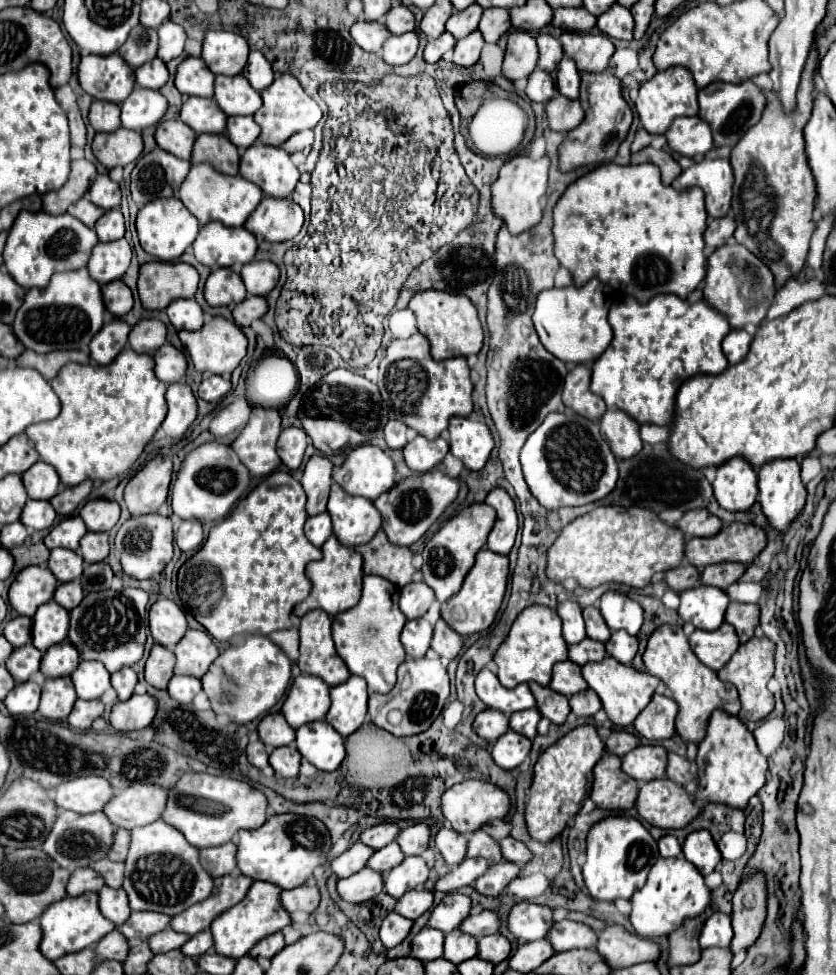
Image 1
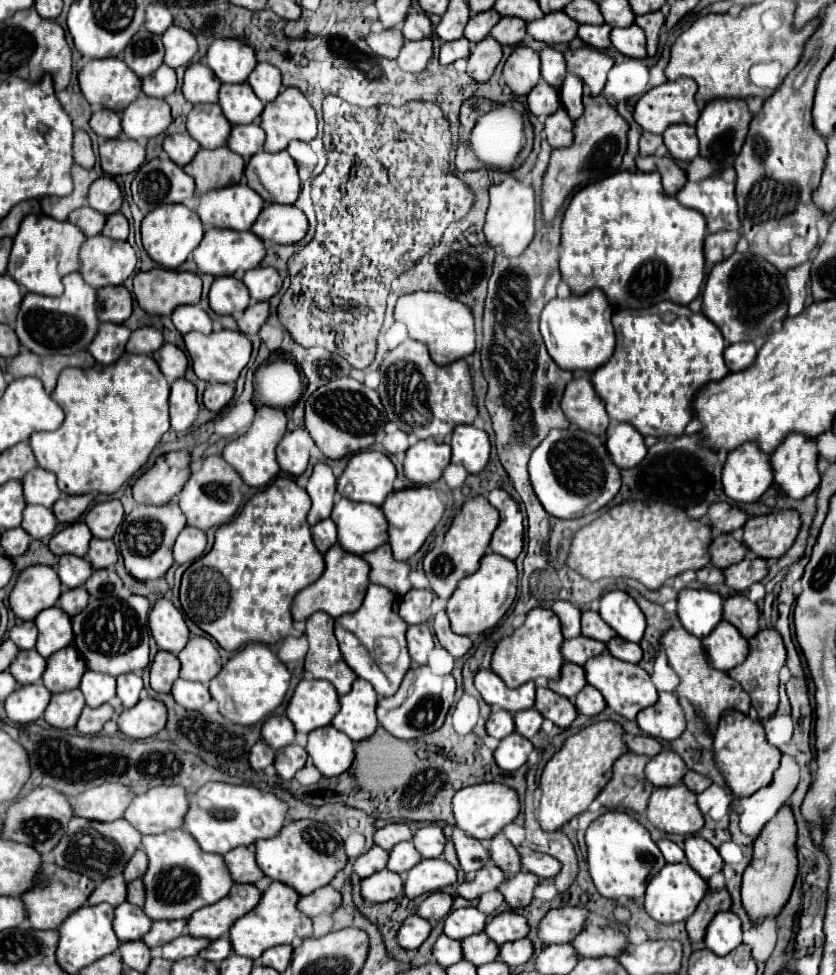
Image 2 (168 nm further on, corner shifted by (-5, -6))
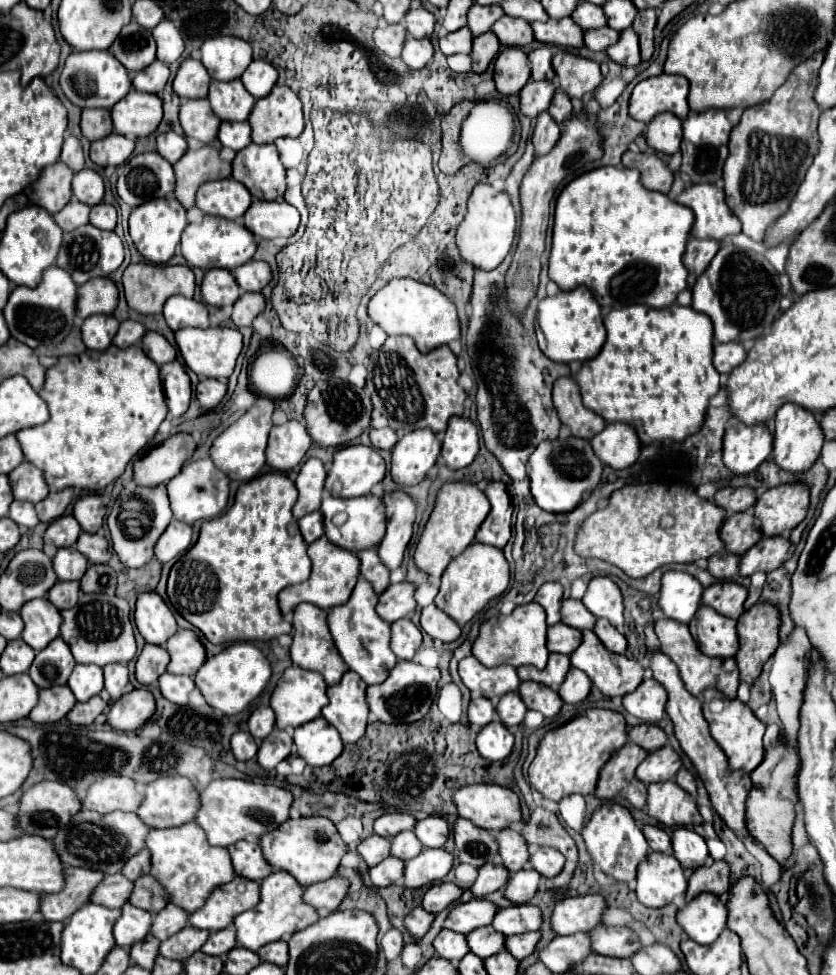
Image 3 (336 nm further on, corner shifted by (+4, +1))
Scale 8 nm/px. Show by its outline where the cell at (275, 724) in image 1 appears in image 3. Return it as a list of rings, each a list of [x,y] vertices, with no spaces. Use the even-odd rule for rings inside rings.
[[[259,706],[259,708],[255,708],[255,712],[249,716],[247,724],[249,724],[249,732],[253,734],[253,738],[255,738],[257,742],[261,742],[261,740],[265,740],[265,738],[273,732],[273,728],[275,728],[275,712],[271,710],[271,706]]]

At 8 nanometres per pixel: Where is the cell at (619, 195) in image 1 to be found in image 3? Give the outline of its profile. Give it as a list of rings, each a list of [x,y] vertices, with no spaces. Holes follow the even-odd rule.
[[[603,166],[591,170],[571,180],[557,198],[549,278],[561,290],[573,290],[581,284],[587,286],[601,306],[623,308],[631,304],[645,304],[665,308],[675,302],[683,288],[687,288],[689,272],[683,264],[683,254],[693,220],[695,216],[687,206],[641,186],[641,172],[637,168]]]

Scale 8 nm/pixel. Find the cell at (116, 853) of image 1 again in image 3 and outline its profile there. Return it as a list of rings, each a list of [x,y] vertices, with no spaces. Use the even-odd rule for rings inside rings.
[[[141,850],[137,852],[133,858],[129,858],[121,870],[121,874],[129,880],[137,880],[139,876],[147,874],[151,868],[151,858],[149,858],[149,850]]]

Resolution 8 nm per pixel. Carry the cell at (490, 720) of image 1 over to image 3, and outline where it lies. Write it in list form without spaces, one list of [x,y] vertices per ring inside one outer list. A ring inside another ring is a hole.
[[[473,698],[471,700],[471,704],[469,704],[469,722],[471,722],[471,726],[473,728],[477,728],[477,730],[481,730],[481,728],[485,728],[489,722],[493,722],[495,720],[495,706],[487,700],[487,698]]]

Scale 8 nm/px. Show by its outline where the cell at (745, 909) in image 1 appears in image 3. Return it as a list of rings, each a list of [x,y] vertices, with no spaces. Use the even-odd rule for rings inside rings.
[[[777,742],[765,756],[765,760],[751,772],[751,792],[747,796],[747,830],[751,838],[765,848],[781,866],[785,866],[791,856],[791,828],[795,822],[795,792],[793,792],[793,776],[797,772],[799,758],[793,754],[785,742]]]

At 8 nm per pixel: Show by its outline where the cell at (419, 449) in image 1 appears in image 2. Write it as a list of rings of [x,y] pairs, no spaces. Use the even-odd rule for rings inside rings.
[[[424,439],[406,451],[404,475],[416,485],[432,485],[450,463],[450,445]]]

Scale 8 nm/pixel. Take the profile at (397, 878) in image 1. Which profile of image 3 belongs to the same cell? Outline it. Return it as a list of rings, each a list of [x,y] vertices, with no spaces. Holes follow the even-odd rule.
[[[423,850],[419,856],[405,862],[405,886],[421,888],[431,882],[443,880],[453,866],[453,856],[443,850]]]

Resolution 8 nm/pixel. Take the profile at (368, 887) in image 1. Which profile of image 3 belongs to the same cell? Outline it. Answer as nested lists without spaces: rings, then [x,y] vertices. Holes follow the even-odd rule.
[[[389,856],[383,862],[379,862],[377,866],[369,868],[369,878],[371,878],[371,884],[375,888],[391,886],[401,876],[403,876],[403,860],[395,858],[395,856]]]

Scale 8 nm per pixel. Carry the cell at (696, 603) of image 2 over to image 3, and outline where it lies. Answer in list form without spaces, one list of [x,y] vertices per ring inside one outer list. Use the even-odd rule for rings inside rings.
[[[667,572],[661,580],[659,606],[667,618],[677,622],[691,622],[701,606],[703,586],[699,580],[685,572]]]

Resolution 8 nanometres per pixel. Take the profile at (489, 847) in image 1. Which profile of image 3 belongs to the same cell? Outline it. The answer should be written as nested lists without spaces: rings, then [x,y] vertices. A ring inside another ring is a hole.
[[[503,828],[503,830],[495,832],[493,838],[495,838],[497,846],[499,846],[499,856],[503,860],[503,866],[509,872],[521,870],[523,864],[529,860],[525,840],[517,832],[513,832],[511,828]]]

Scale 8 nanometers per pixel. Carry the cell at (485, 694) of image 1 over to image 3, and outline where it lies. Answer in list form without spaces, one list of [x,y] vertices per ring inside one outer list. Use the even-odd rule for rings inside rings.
[[[467,656],[459,662],[459,676],[463,684],[473,692],[481,692],[485,698],[489,698],[493,704],[501,700],[501,696],[509,692],[519,690],[519,676],[513,666],[497,666],[497,668],[487,668],[477,658]]]

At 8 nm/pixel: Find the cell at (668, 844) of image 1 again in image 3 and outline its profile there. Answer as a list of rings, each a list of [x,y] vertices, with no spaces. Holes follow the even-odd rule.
[[[645,826],[643,828],[643,834],[649,842],[649,848],[653,852],[663,852],[663,854],[669,854],[671,852],[671,838],[657,826]]]

